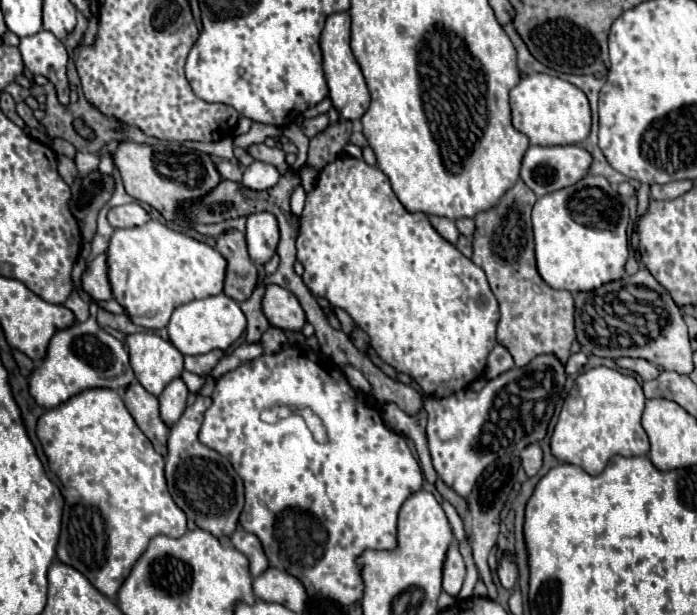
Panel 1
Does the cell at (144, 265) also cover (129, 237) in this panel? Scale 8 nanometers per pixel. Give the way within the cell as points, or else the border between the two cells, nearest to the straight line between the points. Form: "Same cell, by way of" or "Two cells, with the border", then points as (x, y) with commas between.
Same cell, by way of (136, 251)

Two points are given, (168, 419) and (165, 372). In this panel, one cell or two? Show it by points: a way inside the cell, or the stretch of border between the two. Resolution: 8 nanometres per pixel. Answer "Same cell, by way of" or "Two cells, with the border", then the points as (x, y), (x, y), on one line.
Two cells, with the border (158, 397), (164, 391), (164, 388), (170, 382), (172, 382), (172, 380), (175, 380), (176, 378), (180, 377)

